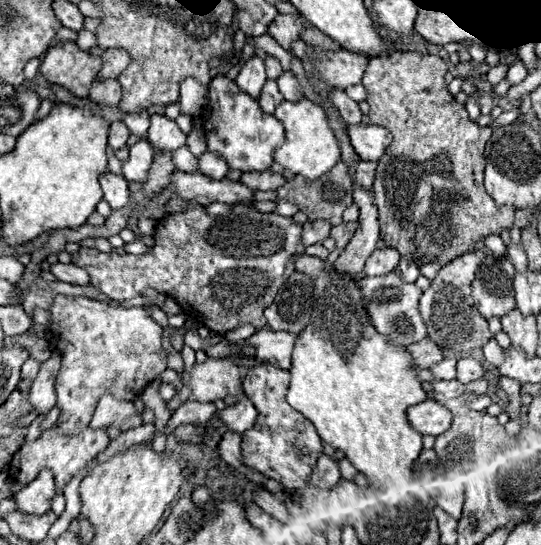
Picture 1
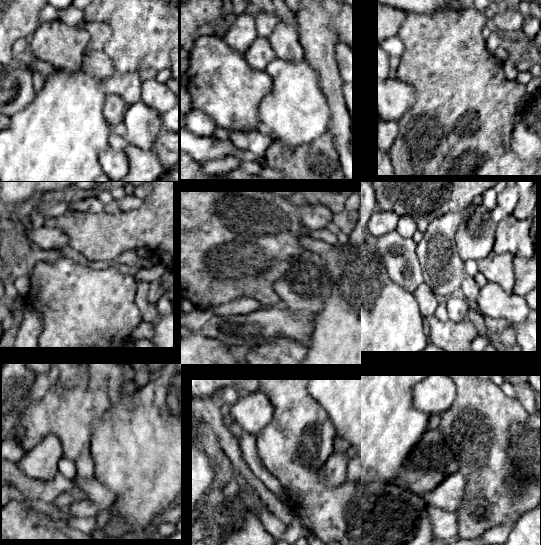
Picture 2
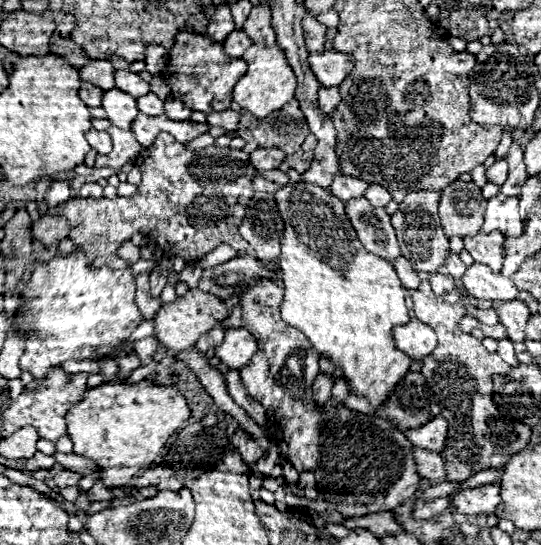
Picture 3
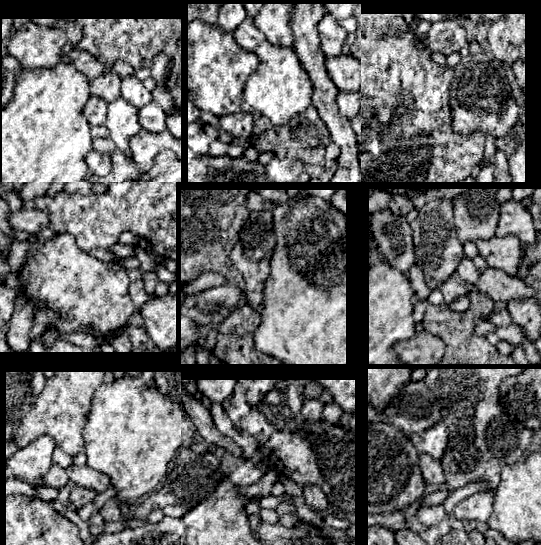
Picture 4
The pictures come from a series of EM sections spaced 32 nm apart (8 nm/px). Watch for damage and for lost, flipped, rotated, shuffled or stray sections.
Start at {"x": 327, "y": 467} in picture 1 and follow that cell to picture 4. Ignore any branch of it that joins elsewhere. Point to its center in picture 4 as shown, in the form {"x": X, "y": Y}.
{"x": 312, "y": 411}

